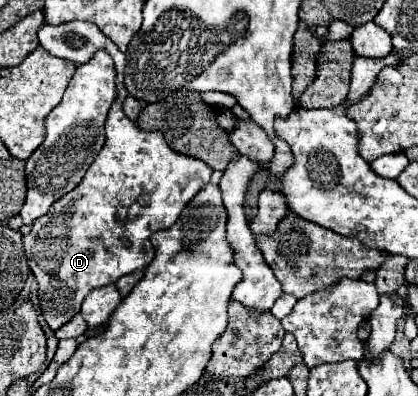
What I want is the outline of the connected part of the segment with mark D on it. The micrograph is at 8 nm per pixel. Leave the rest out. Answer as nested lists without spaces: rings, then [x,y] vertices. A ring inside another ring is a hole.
[[[70,21],[64,25],[56,25],[56,27],[44,23],[38,31],[38,39],[40,39],[40,45],[48,53],[52,53],[60,59],[74,61],[76,65],[90,61],[96,51],[104,49],[114,59],[116,73],[118,73],[118,91],[120,91],[116,95],[116,101],[106,119],[104,147],[100,149],[94,163],[88,167],[84,179],[70,193],[66,193],[60,201],[56,201],[46,215],[36,219],[32,223],[32,231],[22,237],[30,271],[34,273],[34,277],[38,281],[38,299],[40,299],[42,315],[44,315],[46,323],[50,325],[50,329],[56,331],[58,327],[62,327],[66,321],[70,321],[80,311],[80,305],[90,291],[116,283],[122,275],[144,269],[154,259],[152,247],[138,247],[136,243],[150,243],[148,237],[154,231],[172,227],[176,223],[178,215],[182,213],[182,209],[188,205],[188,201],[210,183],[212,169],[196,157],[174,153],[168,147],[168,143],[160,131],[144,131],[142,127],[138,127],[136,121],[130,121],[124,115],[122,105],[128,97],[128,91],[124,87],[126,59],[124,59],[124,53],[96,25],[92,25],[88,21]]]

